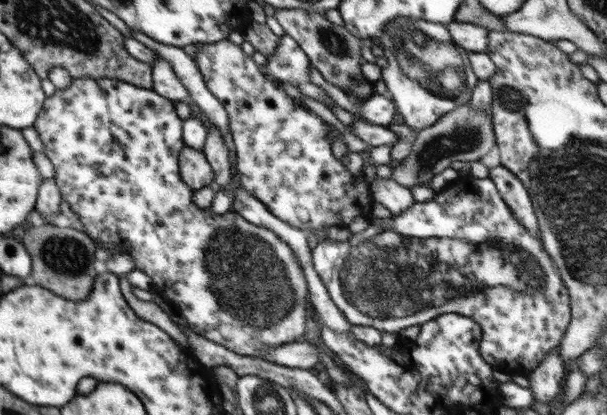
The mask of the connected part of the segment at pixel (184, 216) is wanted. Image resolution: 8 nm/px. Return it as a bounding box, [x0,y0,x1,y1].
[34,78,310,357]

